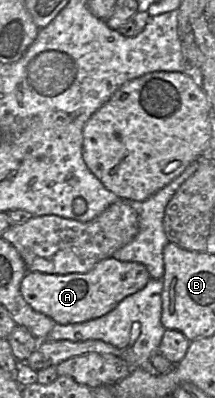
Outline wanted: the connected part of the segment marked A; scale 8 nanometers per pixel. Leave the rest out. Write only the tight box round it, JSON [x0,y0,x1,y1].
[20,257,150,325]

